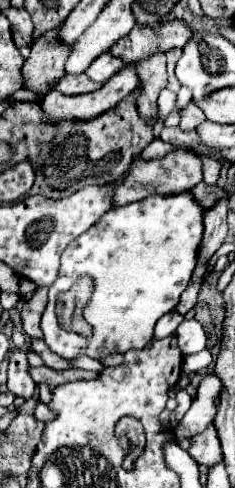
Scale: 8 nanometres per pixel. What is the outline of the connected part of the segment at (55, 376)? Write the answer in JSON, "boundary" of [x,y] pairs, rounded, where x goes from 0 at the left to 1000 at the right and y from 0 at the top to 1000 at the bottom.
{"boundary":[[[140,752],[132,760],[132,773],[140,781],[166,789],[166,785],[200,785],[209,793],[251,793],[268,785],[294,785],[294,781],[336,781],[336,777],[404,777],[421,773],[421,764],[396,764],[396,760],[353,760],[353,756],[285,756],[285,760],[234,760],[234,756],[209,756],[209,752]]]}

